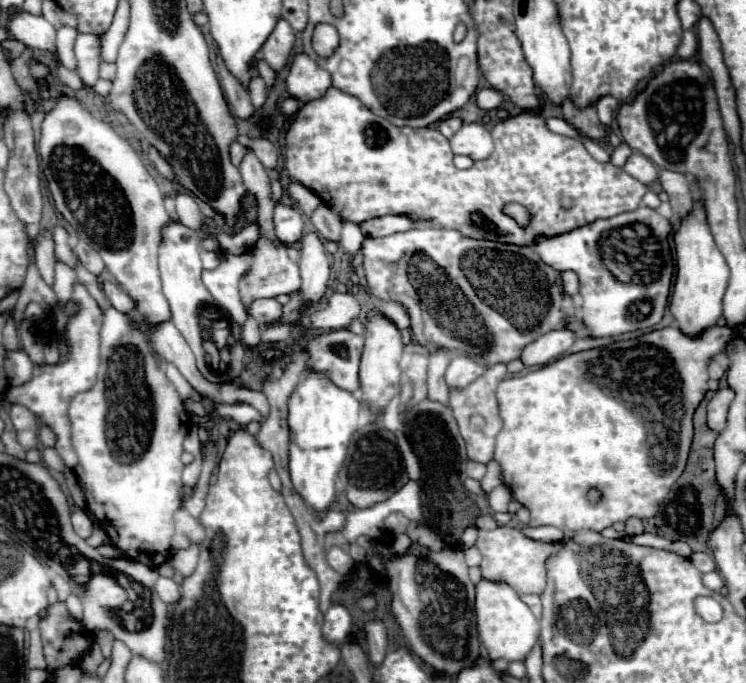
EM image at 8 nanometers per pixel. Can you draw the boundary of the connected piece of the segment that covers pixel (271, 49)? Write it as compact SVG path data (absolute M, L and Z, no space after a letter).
M284 18L278 20L274 32L262 46L262 60L266 60L274 72L280 72L290 58L294 42L296 42L296 34L292 26Z

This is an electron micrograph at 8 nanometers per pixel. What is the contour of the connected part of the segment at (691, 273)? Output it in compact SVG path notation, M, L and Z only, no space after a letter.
M694 210L682 220L674 242L678 254L678 274L670 300L670 312L676 318L680 332L686 336L700 336L700 332L716 326L718 318L722 316L722 296L728 286L728 266L714 244L704 210Z

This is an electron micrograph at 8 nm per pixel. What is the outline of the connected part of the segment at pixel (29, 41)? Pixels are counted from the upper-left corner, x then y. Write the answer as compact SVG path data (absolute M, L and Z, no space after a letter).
M16 10L16 14L8 18L6 28L12 38L20 40L28 48L40 48L50 52L56 50L56 28L44 16Z

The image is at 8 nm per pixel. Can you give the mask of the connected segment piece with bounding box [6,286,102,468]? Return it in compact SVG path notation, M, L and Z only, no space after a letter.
M74 286L74 294L72 294L72 302L76 306L76 312L68 318L68 324L62 332L62 338L68 346L68 358L64 362L58 364L48 364L46 366L46 374L34 374L30 382L22 384L22 386L12 386L6 392L6 400L12 404L22 404L28 410L32 410L42 424L50 426L56 436L56 452L62 456L62 460L66 462L68 468L76 466L76 454L72 450L70 444L70 422L68 422L68 406L70 400L78 394L84 392L88 388L92 388L92 384L96 382L96 374L98 374L98 364L100 364L100 326L102 326L102 310L98 306L98 302L90 296L90 292L86 290L86 286Z

